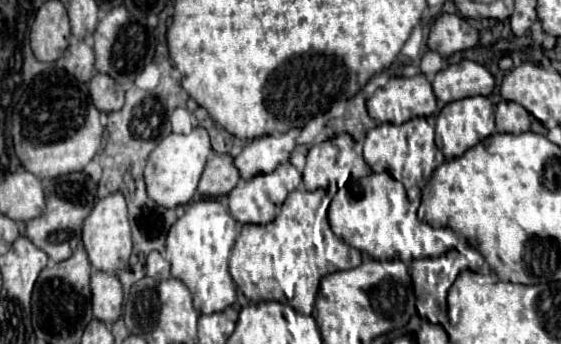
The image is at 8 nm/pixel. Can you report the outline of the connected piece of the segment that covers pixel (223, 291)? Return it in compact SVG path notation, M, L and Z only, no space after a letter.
M201 199L187 205L185 215L169 229L167 257L171 263L171 275L189 287L193 305L201 313L217 313L235 303L235 283L229 275L229 257L235 237L237 221L217 199Z

